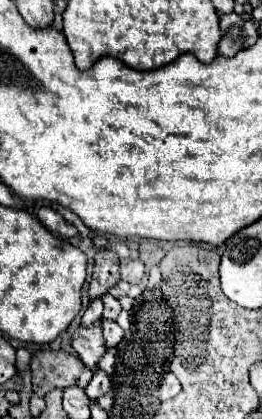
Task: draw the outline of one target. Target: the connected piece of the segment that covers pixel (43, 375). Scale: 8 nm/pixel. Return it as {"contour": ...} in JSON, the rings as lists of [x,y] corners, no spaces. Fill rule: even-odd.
{"contour":[[[38,348],[32,354],[30,362],[32,384],[38,396],[54,388],[70,388],[80,386],[86,388],[92,380],[92,370],[82,364],[82,360],[66,350],[44,350]]]}

